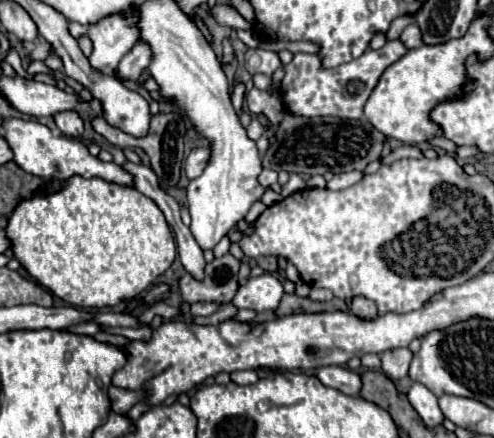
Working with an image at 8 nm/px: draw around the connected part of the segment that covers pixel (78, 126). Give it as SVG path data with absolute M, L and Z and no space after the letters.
M59 112L55 116L55 122L59 126L59 130L65 134L65 136L71 136L71 138L79 138L83 134L83 120L77 112Z

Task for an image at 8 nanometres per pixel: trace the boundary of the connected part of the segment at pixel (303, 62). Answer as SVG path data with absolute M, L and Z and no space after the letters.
M401 40L387 42L381 50L367 50L357 60L341 64L331 70L321 70L321 58L317 54L295 54L289 64L283 66L285 76L281 80L281 100L287 112L295 116L337 116L337 118L361 118L363 106L371 96L375 84L387 66L397 62L407 48Z

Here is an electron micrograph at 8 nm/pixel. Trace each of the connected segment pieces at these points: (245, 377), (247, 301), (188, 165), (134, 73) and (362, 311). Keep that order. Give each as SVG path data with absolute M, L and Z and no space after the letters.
M241 370L241 372L233 372L233 374L231 374L231 380L233 380L235 384L245 386L245 384L255 384L259 378L257 378L255 370Z
M263 274L257 278L249 278L243 286L239 286L239 292L235 292L235 300L231 300L231 304L235 308L249 308L255 312L263 312L275 310L281 296L283 296L281 282L271 274Z
M207 146L191 150L191 154L185 160L185 174L187 174L187 178L191 180L191 178L199 176L203 172L207 160L209 160L209 148Z
M139 42L131 48L131 52L127 52L123 56L123 60L119 62L117 74L115 78L119 82L137 82L141 72L149 66L149 46Z
M357 296L351 302L351 314L359 316L361 320L373 320L373 318L377 318L377 306L375 306L375 302Z

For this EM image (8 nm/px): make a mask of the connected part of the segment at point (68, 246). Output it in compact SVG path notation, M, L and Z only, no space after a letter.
M71 176L59 192L35 192L31 200L19 200L5 228L13 256L21 266L55 296L77 308L101 310L141 294L177 256L171 228L153 200L147 200L133 186L121 186L103 178Z

